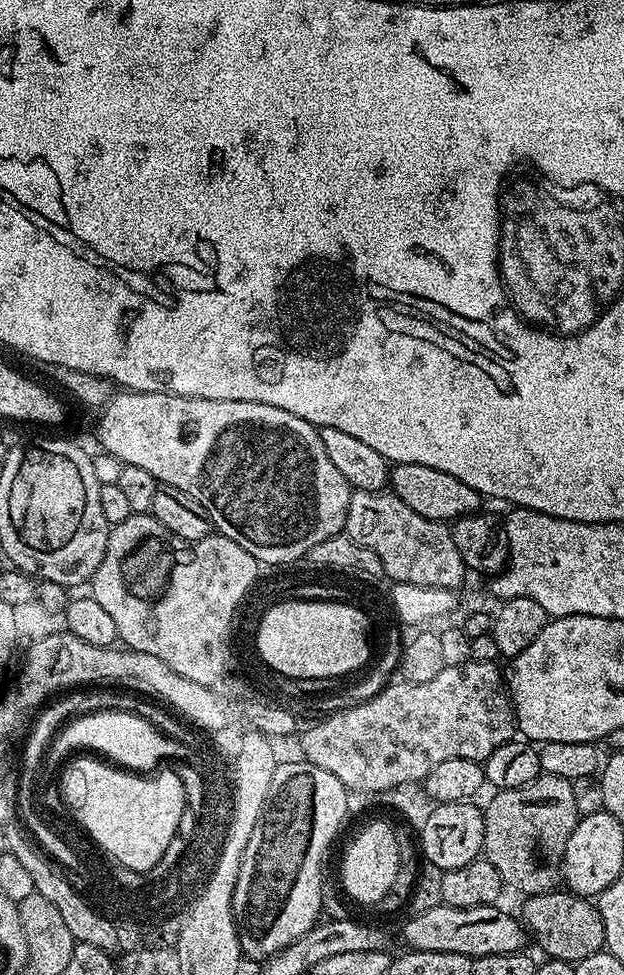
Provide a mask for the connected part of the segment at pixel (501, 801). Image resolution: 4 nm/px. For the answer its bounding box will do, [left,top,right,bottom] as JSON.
[482,774,578,894]

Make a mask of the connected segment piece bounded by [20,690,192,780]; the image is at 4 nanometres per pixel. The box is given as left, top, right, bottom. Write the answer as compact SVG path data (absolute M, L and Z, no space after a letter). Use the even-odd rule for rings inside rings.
M84 690L82 694L69 693L68 697L54 703L52 706L47 705L36 717L35 724L26 740L24 746L24 755L20 758L20 766L28 766L26 772L26 780L32 780L32 768L34 764L42 764L43 759L38 756L40 750L47 750L49 744L55 739L57 732L66 724L70 719L78 715L87 715L99 711L121 711L121 712L135 712L137 716L148 720L155 727L162 728L162 730L170 730L172 734L180 736L180 738L192 738L192 733L188 734L184 730L183 721L176 717L171 711L166 712L159 703L152 703L146 700L137 700L132 694L124 694L122 692L114 692L112 690L104 692L96 692L100 690ZM88 692L88 693L86 693Z

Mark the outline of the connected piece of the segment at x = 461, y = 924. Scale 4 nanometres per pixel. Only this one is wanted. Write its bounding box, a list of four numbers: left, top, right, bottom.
[404,903,526,957]

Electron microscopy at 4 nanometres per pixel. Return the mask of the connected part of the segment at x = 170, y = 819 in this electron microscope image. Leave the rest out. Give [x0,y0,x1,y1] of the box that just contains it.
[58,762,185,872]

